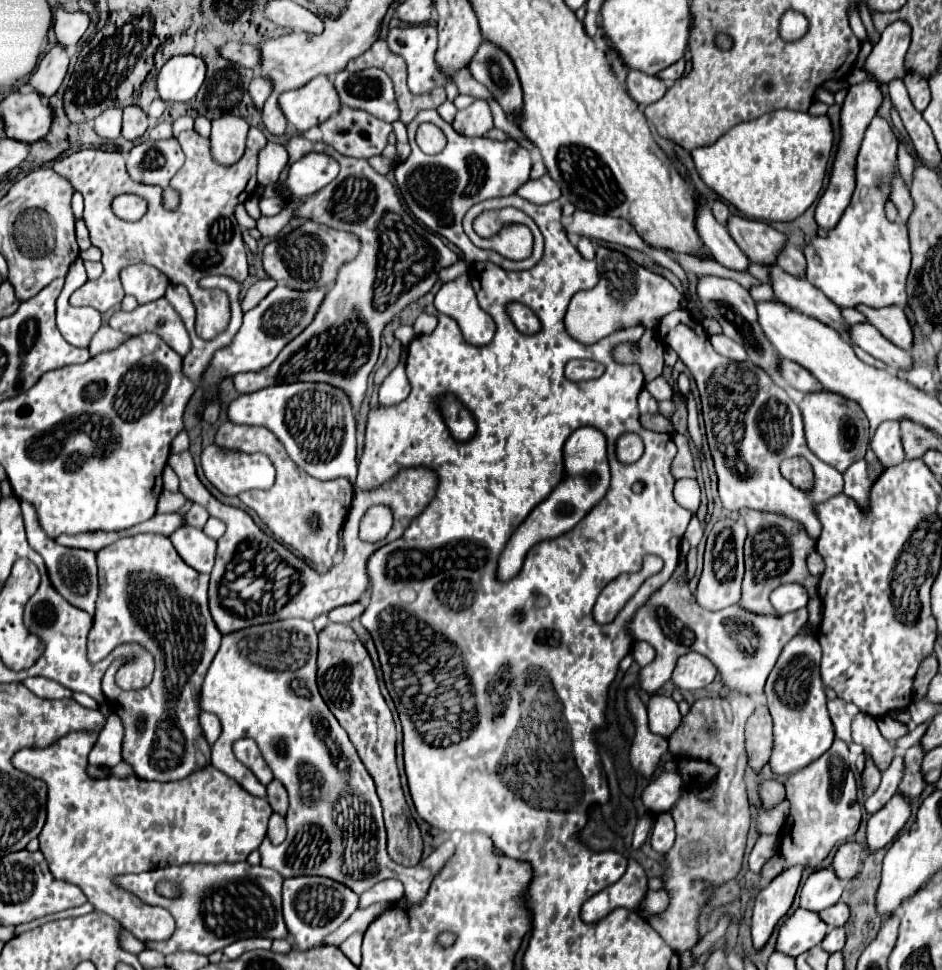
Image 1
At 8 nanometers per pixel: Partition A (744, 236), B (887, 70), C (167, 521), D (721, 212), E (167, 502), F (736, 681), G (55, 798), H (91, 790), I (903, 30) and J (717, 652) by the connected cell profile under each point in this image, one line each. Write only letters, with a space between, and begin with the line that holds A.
A
B I
C
D
E
F J
G H

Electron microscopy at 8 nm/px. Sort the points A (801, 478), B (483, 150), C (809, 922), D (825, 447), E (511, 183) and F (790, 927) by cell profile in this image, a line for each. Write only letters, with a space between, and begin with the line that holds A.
A
B E
C F
D

